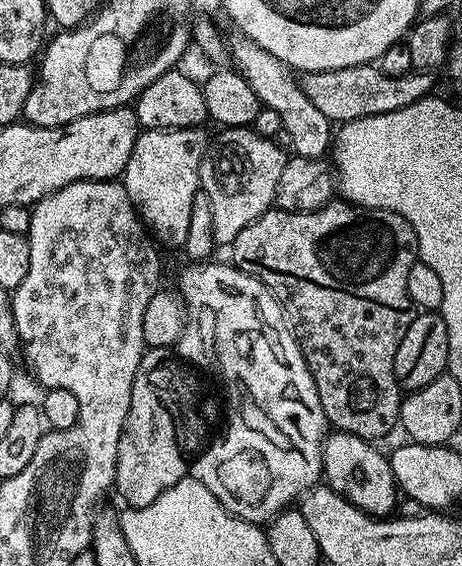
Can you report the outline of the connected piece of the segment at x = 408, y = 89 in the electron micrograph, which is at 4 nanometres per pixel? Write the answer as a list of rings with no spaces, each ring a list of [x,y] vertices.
[[[379,65],[351,66],[333,70],[310,70],[299,79],[302,92],[332,124],[353,122],[366,116],[398,112],[418,100],[429,97],[433,75],[427,70],[411,70],[402,76],[386,76]]]

